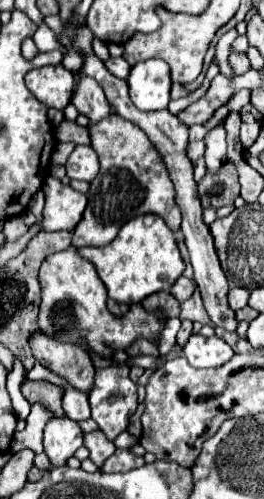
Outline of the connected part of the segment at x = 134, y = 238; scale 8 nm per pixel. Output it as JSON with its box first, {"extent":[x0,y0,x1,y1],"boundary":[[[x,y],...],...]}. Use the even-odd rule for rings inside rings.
{"extent":[79,216,185,304],"boundary":[[[137,216],[121,228],[111,244],[79,248],[79,254],[95,264],[97,274],[109,292],[109,298],[123,304],[137,304],[149,294],[169,290],[185,270],[175,236],[159,216],[155,216],[151,224],[145,222],[145,216]]]}

